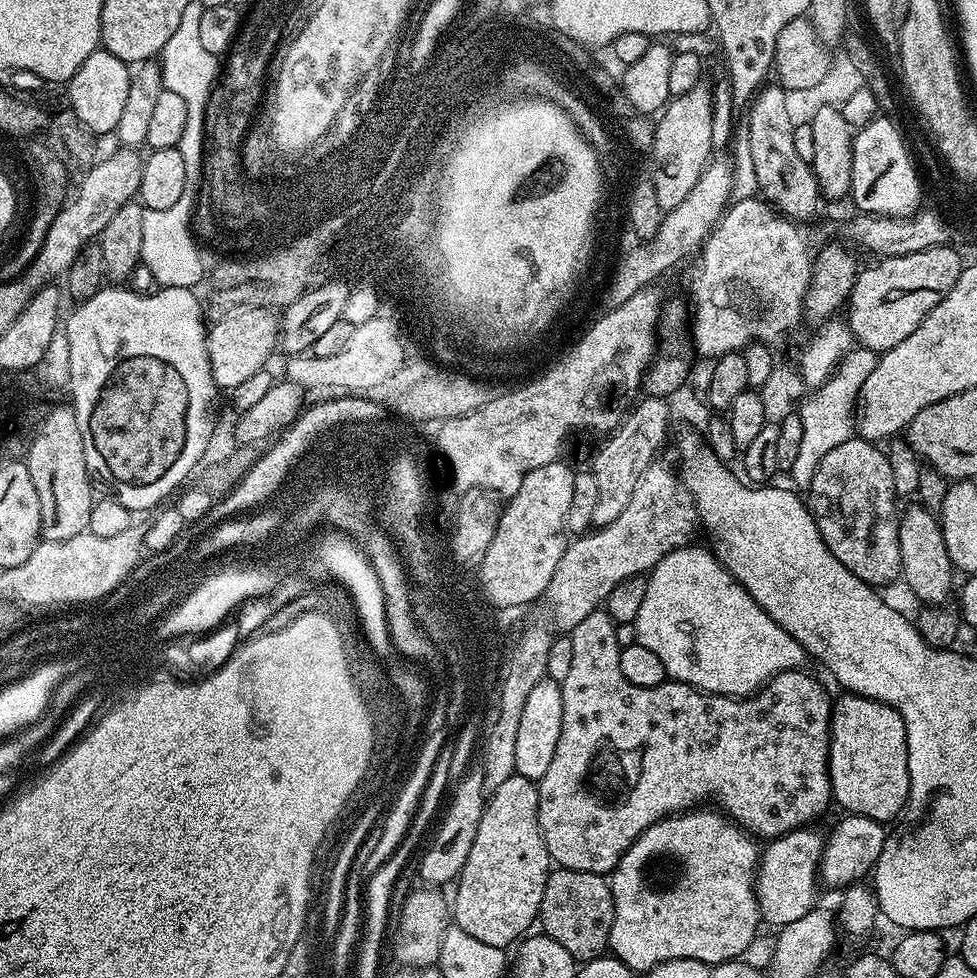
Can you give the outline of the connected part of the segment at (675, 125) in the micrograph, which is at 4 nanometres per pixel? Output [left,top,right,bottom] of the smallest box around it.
[650,82,714,213]

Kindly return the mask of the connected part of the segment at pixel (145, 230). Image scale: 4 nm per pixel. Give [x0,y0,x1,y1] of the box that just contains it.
[140,190,205,288]

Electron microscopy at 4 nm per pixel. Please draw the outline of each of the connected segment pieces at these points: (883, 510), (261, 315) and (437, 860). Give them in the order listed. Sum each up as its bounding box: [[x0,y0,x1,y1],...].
[[806,438,902,586],[207,307,279,389],[420,770,486,886]]

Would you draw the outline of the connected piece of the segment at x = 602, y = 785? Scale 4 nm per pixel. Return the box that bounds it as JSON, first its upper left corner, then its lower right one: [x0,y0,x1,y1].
[538,610,833,874]

